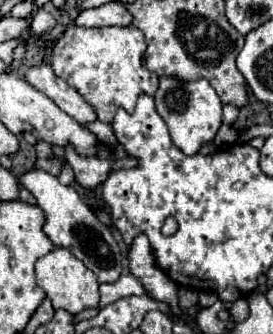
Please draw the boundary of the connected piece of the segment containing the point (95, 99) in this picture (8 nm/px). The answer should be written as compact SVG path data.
M70 25L56 41L50 55L50 65L60 79L74 87L84 101L94 107L100 121L110 123L118 107L132 113L138 95L154 95L158 89L158 75L146 69L144 53L146 41L142 31L136 27L86 29Z

